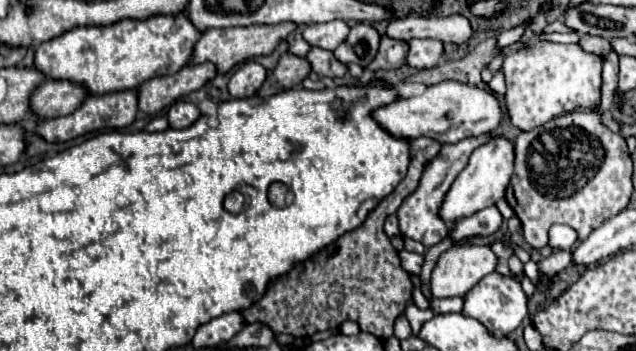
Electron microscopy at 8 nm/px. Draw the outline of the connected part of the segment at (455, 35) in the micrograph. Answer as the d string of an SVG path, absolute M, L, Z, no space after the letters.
M406 16L402 20L388 22L386 36L396 38L396 40L436 38L442 42L462 44L472 36L472 28L464 16L450 16L450 18Z

